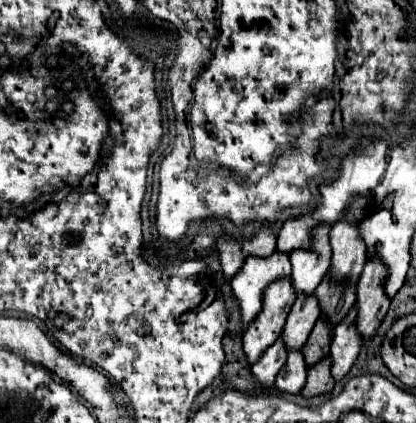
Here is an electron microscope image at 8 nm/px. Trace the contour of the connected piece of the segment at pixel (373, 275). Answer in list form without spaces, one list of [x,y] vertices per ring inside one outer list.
[[[374,257],[366,261],[364,271],[358,279],[358,299],[356,299],[358,331],[364,339],[374,335],[374,331],[380,327],[380,321],[388,311],[390,297],[384,291],[386,275],[388,271],[384,263],[378,257]]]

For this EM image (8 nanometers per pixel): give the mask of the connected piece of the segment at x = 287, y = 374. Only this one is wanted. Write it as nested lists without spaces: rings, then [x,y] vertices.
[[[290,349],[288,351],[288,361],[286,367],[282,367],[282,371],[276,377],[276,389],[282,393],[300,393],[304,383],[306,383],[306,361],[302,355],[302,349]]]

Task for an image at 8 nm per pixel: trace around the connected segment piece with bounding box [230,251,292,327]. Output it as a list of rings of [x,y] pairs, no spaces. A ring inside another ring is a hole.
[[[274,251],[270,257],[248,257],[242,269],[232,277],[232,289],[240,303],[242,323],[244,327],[254,321],[254,317],[262,309],[262,293],[264,289],[284,277],[290,275],[290,255]]]

